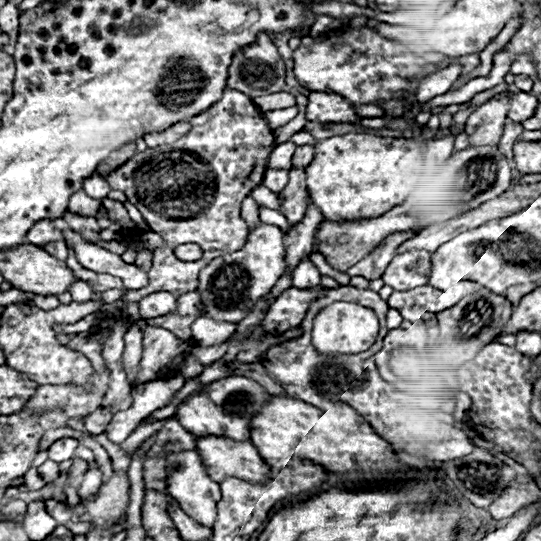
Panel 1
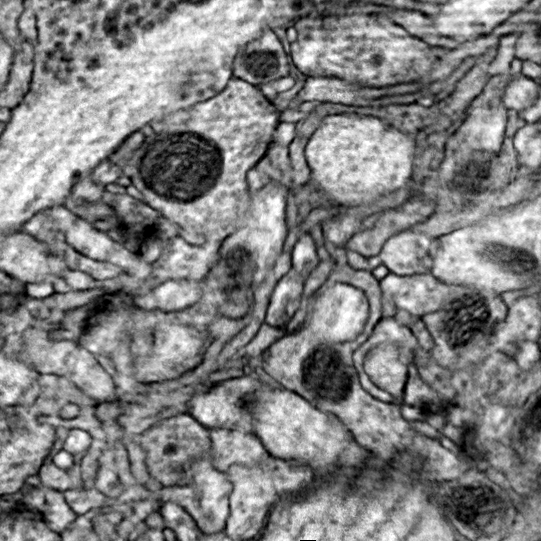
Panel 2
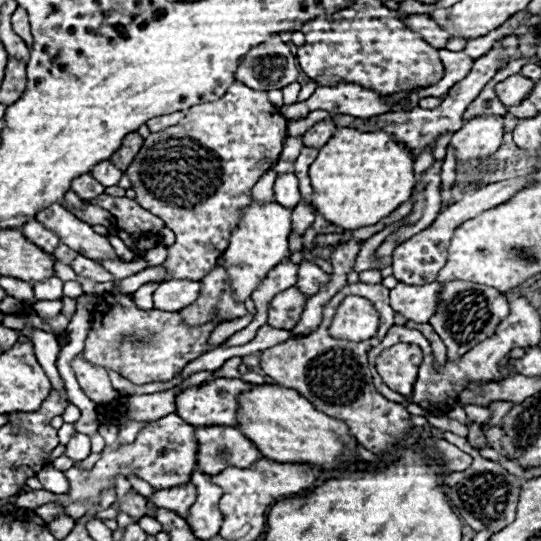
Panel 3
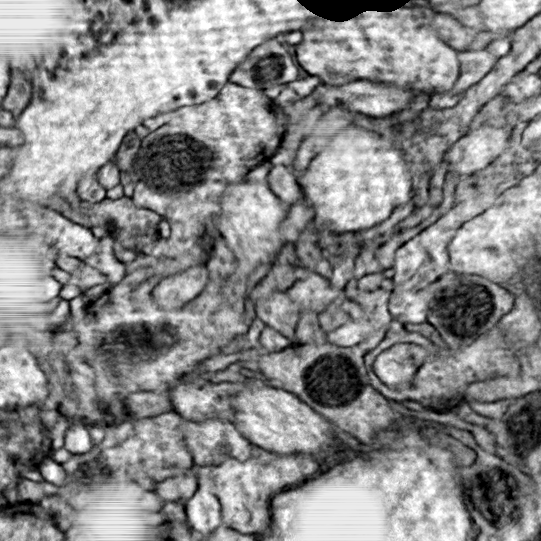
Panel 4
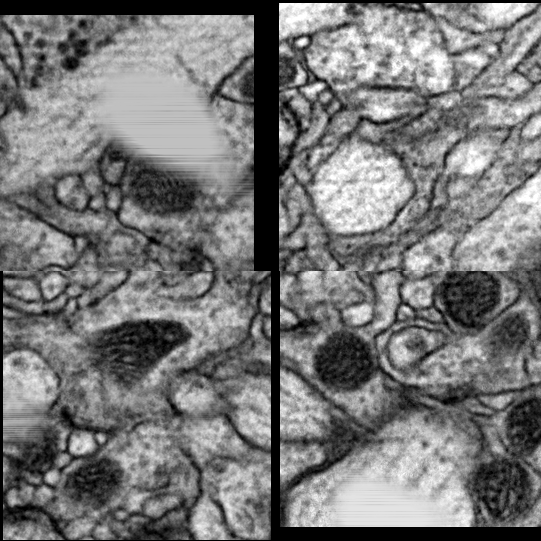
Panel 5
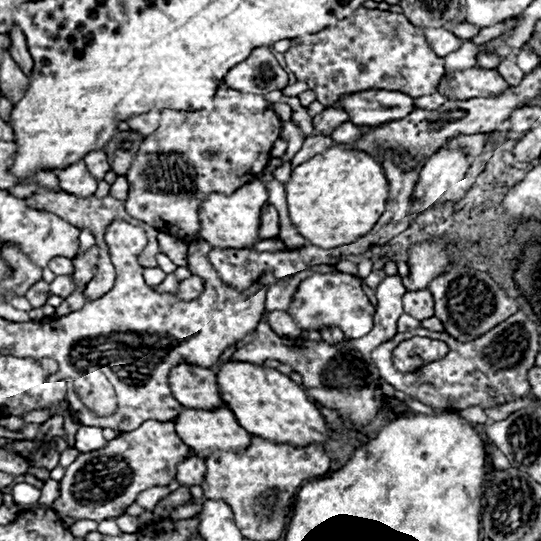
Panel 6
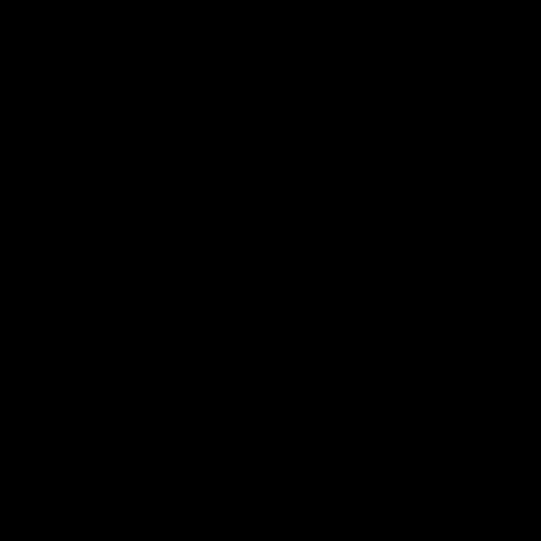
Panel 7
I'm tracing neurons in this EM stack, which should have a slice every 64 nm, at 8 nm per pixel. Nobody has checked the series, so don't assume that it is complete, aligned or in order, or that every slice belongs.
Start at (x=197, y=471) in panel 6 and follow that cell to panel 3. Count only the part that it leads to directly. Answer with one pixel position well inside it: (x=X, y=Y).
(x=180, y=500)

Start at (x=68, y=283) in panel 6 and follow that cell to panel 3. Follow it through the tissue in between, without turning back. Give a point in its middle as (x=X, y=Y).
(x=91, y=270)

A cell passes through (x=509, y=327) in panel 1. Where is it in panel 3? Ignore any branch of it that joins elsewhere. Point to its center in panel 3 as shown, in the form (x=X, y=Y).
(x=436, y=392)

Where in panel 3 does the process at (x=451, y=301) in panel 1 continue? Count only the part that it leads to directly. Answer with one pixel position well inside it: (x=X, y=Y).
(x=419, y=304)

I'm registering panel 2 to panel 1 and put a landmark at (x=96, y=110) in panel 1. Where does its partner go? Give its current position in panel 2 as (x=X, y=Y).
(x=108, y=103)

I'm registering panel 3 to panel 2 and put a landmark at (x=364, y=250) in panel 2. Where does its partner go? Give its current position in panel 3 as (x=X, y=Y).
(x=372, y=266)

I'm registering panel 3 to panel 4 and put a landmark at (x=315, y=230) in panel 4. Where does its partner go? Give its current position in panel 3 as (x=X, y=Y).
(x=315, y=232)

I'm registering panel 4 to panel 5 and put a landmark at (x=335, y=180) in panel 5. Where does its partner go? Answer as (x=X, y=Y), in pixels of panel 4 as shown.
(x=330, y=173)

